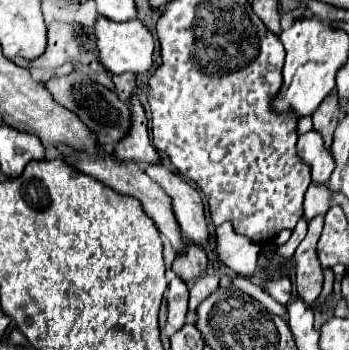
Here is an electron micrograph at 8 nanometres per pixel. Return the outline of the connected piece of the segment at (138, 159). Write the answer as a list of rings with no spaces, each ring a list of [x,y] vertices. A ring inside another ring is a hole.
[[[132,96],[132,134],[120,142],[120,146],[114,146],[114,154],[118,160],[130,160],[136,164],[158,164],[160,156],[150,144],[148,128],[146,128],[146,116],[144,108],[138,100],[138,96]]]

